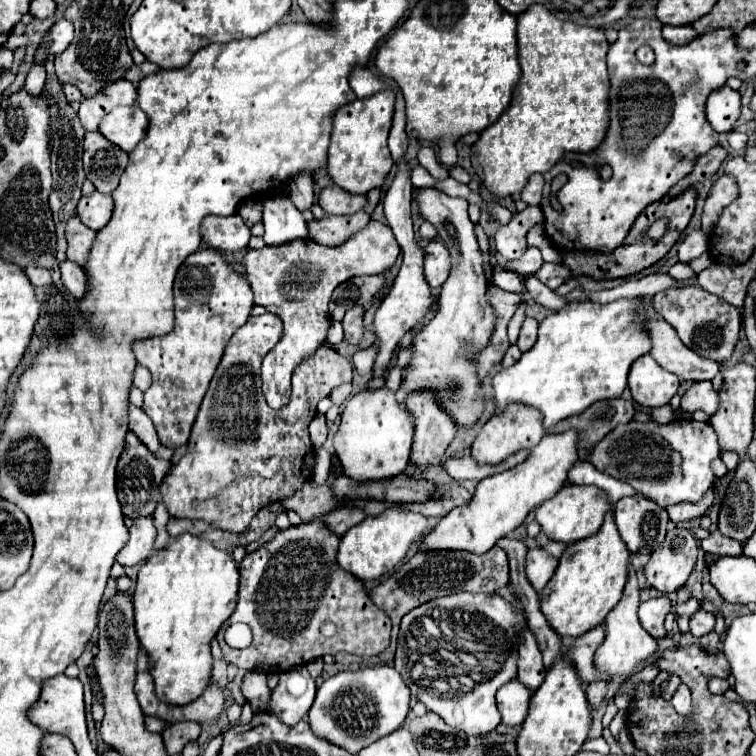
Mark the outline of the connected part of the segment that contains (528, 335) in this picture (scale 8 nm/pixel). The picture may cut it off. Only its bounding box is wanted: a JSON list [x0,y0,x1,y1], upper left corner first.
[517,318,539,352]

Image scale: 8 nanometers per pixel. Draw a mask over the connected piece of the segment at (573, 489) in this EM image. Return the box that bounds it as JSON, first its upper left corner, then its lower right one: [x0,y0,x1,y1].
[535,486,611,544]

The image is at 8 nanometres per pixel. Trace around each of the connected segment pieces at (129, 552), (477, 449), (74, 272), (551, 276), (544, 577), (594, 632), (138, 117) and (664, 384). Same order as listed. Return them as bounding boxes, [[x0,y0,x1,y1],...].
[[117,516,157,566],[471,406,543,466],[61,260,87,300],[537,264,573,288],[525,548,557,592],[569,624,611,684],[99,106,149,152],[629,354,679,408]]

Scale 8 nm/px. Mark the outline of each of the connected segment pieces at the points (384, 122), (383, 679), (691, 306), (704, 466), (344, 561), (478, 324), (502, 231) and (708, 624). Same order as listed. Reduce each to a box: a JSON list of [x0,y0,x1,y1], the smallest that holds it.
[[327,88,395,194],[307,664,409,754],[653,284,743,362],[589,418,719,508],[337,506,429,580],[397,188,495,428],[493,226,529,260],[689,608,715,638]]

